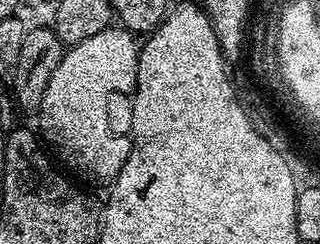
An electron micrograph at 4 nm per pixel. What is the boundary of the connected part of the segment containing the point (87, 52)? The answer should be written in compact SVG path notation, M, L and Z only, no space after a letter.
M109 27L98 31L98 35L90 35L90 39L82 39L82 43L65 48L64 58L58 63L54 75L50 75L50 83L46 83L46 95L42 95L38 110L39 132L50 149L52 144L51 152L57 158L60 156L68 168L88 179L105 183L114 181L130 155L131 140L127 136L119 137L108 122L108 100L112 93L128 95L135 90L139 58L137 38L123 27Z

